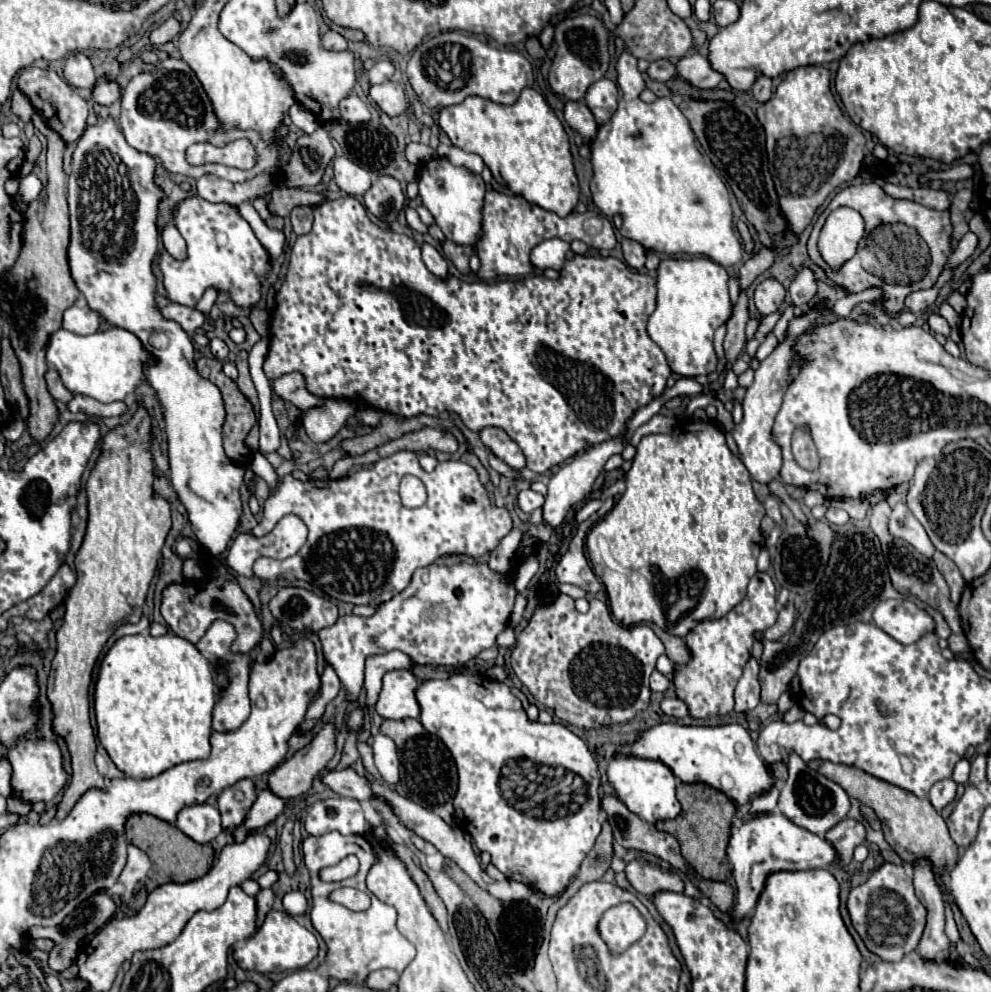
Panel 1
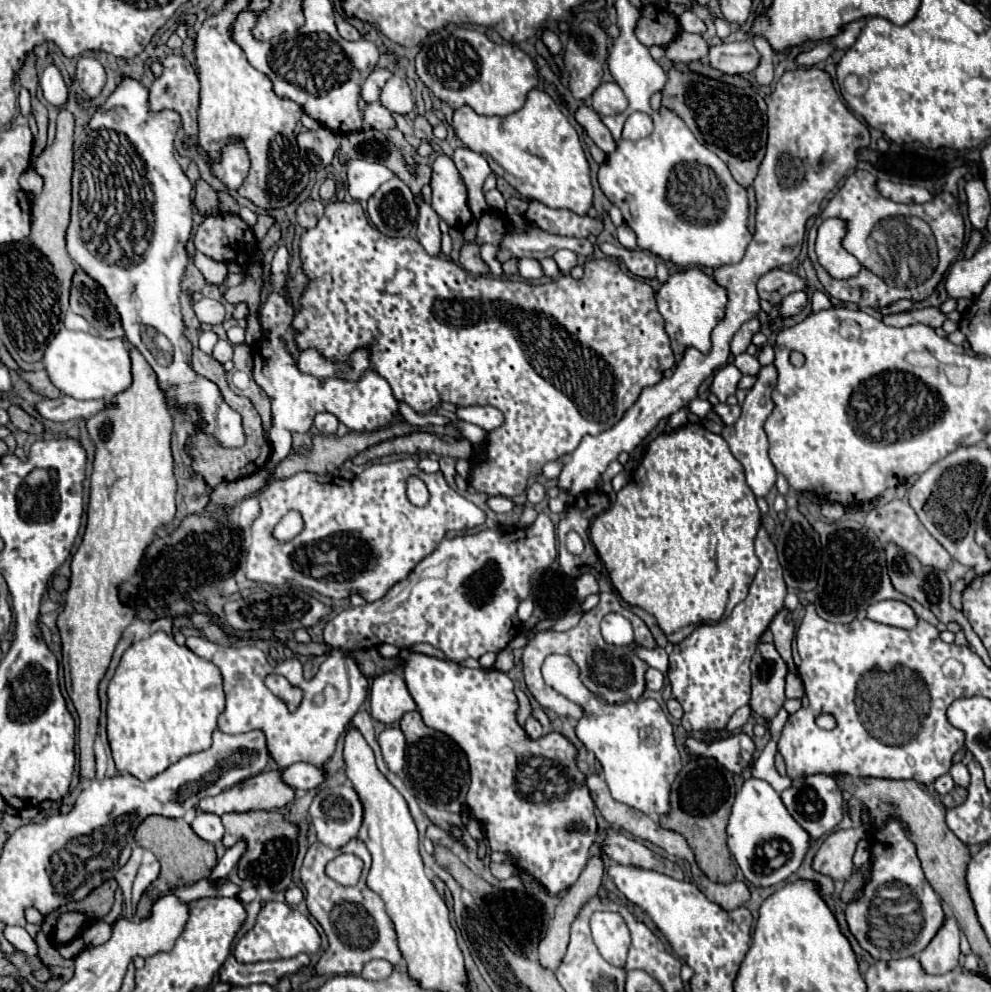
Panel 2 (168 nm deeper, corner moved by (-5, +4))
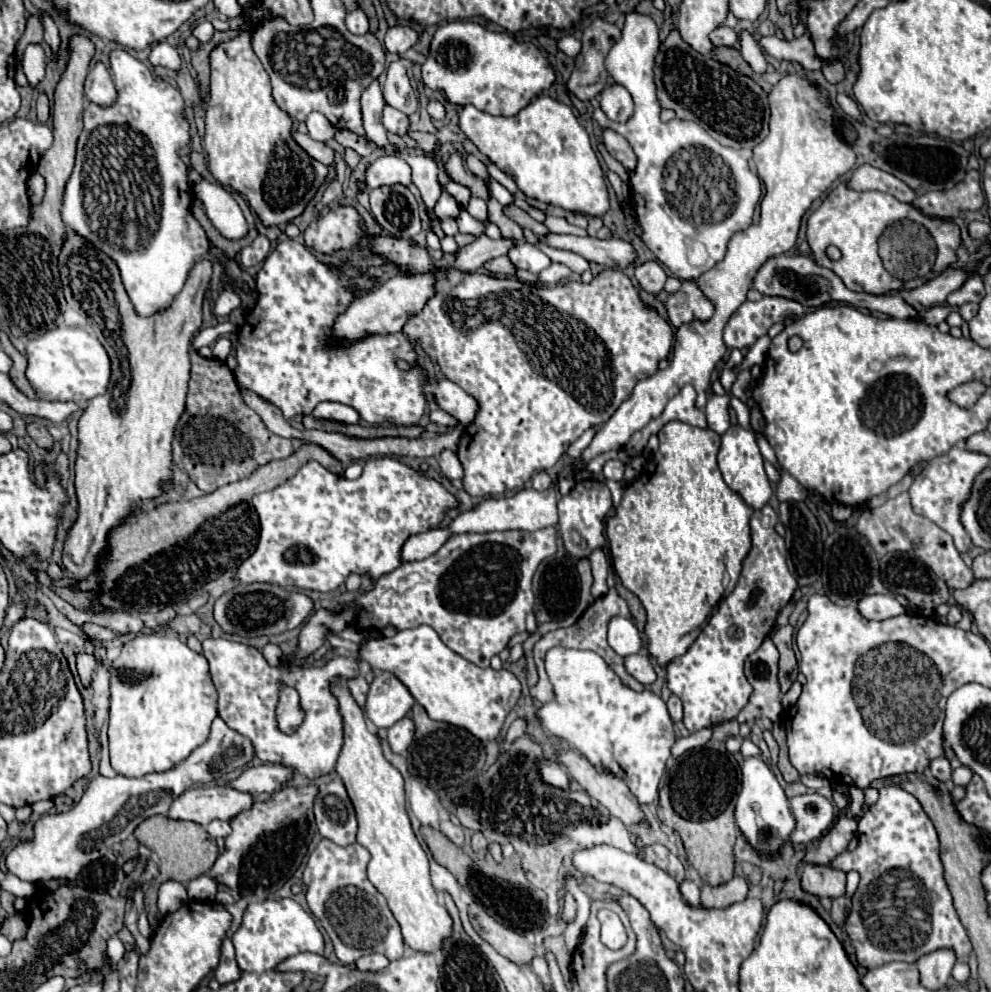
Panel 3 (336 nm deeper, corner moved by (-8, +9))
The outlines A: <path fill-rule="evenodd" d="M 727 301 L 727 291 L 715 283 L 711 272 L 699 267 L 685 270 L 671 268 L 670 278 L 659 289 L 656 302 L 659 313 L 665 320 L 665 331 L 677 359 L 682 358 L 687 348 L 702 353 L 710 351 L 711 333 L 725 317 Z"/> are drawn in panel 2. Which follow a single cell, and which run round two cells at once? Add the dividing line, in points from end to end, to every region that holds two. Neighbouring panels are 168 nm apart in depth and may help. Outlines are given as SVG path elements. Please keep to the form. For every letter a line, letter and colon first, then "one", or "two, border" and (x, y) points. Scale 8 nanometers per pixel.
A: one

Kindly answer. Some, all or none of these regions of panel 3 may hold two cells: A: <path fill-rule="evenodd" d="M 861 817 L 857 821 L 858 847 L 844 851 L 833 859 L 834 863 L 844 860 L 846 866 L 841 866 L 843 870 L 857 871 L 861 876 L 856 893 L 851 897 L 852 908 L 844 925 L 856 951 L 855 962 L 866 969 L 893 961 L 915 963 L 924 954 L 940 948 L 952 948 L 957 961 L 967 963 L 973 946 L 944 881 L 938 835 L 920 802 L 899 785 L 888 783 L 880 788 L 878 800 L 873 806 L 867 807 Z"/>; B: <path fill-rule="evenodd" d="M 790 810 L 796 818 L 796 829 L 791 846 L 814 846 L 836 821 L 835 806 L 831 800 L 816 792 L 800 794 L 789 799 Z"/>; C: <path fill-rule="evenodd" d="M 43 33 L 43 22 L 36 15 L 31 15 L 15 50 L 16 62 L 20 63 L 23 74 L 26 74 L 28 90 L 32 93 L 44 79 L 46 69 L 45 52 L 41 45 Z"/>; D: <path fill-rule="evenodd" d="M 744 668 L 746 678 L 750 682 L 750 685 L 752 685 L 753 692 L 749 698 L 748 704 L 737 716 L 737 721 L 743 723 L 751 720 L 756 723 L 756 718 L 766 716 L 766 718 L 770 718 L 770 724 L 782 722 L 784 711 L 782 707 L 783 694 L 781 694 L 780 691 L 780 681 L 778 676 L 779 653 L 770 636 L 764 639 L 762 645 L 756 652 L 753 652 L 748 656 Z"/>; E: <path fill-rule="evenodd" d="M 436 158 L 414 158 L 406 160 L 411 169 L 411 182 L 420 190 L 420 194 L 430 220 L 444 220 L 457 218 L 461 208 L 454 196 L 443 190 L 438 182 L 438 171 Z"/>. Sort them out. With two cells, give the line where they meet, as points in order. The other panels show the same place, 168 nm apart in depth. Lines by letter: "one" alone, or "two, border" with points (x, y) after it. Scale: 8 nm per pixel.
A: one
B: one
C: two, border (40, 44), (30, 43), (24, 49), (20, 62)
D: one
E: two, border (442, 189), (433, 206), (433, 211), (439, 219)

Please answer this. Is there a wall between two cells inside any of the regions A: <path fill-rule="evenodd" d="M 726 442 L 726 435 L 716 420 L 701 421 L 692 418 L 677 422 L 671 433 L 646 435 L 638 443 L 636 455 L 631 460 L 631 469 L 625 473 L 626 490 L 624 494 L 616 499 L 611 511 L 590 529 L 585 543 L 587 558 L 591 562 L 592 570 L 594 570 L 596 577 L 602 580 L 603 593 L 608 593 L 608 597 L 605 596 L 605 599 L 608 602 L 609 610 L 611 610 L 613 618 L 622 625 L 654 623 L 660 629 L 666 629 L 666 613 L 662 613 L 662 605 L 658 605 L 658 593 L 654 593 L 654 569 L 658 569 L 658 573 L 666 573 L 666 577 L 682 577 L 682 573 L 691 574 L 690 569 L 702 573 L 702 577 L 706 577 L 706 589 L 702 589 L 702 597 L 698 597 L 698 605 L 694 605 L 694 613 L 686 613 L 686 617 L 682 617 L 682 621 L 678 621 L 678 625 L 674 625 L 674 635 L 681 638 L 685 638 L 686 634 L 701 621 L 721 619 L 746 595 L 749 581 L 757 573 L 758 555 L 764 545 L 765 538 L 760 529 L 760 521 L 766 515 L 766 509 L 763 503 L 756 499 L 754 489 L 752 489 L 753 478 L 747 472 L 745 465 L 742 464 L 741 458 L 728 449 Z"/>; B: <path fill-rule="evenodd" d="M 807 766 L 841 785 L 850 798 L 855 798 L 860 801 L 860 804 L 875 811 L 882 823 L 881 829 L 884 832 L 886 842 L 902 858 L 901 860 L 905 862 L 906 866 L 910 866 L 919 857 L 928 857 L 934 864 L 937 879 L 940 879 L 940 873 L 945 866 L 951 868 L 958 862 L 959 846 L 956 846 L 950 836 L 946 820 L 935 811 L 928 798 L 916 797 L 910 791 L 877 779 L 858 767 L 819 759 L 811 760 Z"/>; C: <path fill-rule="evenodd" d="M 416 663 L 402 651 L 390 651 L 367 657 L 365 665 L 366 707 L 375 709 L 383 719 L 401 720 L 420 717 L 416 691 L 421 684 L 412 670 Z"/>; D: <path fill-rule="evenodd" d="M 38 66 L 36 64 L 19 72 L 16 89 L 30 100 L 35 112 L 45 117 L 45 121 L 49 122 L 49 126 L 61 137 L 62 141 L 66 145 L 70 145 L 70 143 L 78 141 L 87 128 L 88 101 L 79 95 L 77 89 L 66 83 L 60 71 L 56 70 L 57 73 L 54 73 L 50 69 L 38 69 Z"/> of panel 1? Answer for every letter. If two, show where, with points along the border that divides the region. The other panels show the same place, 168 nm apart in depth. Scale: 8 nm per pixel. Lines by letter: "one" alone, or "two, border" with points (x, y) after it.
A: one
B: one
C: two, border (410, 670), (390, 670), (382, 677), (381, 688), (374, 703), (374, 708)
D: one

